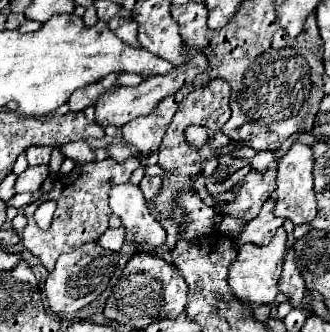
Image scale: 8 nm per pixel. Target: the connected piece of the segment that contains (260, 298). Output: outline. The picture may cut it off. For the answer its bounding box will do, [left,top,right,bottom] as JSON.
[227,229,287,305]

